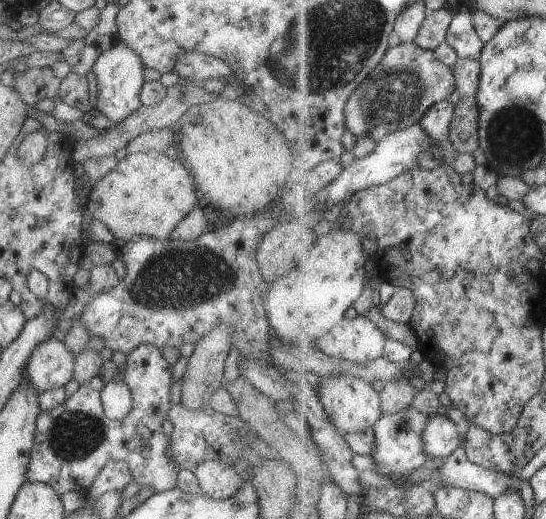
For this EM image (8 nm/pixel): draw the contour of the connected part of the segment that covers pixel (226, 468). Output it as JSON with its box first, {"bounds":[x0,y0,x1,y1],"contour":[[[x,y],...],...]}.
{"bounds":[192,459,242,500],"contour":[[[206,459],[198,463],[192,472],[202,494],[213,500],[228,499],[242,487],[239,469],[220,461]]]}

